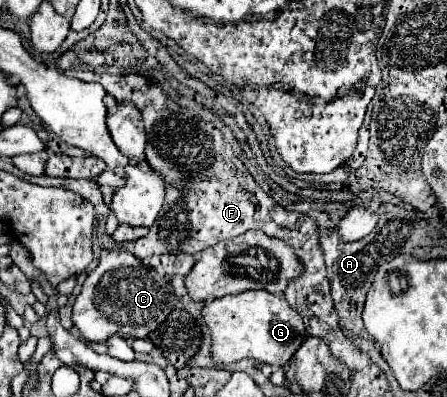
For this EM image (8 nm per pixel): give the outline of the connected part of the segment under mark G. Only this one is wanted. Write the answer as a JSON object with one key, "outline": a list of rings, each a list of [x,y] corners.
{"outline":[[[244,291],[208,301],[202,317],[212,333],[212,355],[216,363],[234,363],[252,357],[260,363],[284,367],[306,339],[302,317],[286,305],[286,299],[266,291]]]}

